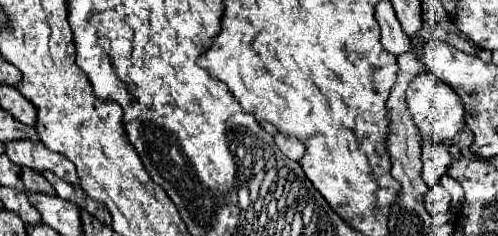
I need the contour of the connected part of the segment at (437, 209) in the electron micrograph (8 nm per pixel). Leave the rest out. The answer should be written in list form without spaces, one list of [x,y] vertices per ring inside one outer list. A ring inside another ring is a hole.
[[[437,183],[433,189],[427,191],[427,197],[425,197],[425,203],[427,203],[427,209],[431,215],[439,215],[439,213],[447,213],[451,209],[451,195],[443,189],[441,183]]]

